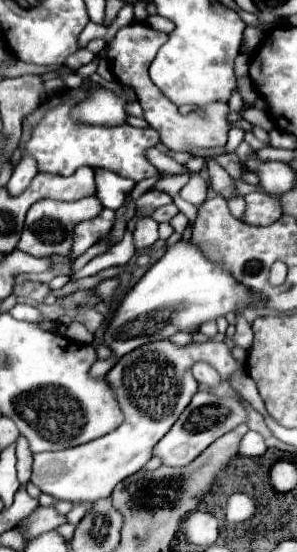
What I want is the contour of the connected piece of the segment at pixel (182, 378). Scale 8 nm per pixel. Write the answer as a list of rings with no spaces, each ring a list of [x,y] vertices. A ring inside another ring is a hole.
[[[156,340],[122,356],[104,380],[112,386],[118,398],[124,422],[108,436],[82,444],[80,448],[34,454],[30,482],[38,486],[40,492],[72,504],[92,504],[98,498],[110,496],[118,482],[136,474],[150,460],[154,444],[168,432],[168,428],[172,428],[196,394],[198,384],[192,376],[192,366],[200,360],[209,360],[223,380],[244,370],[244,364],[232,356],[230,346],[216,340],[190,342],[188,346],[178,346],[172,340]]]

